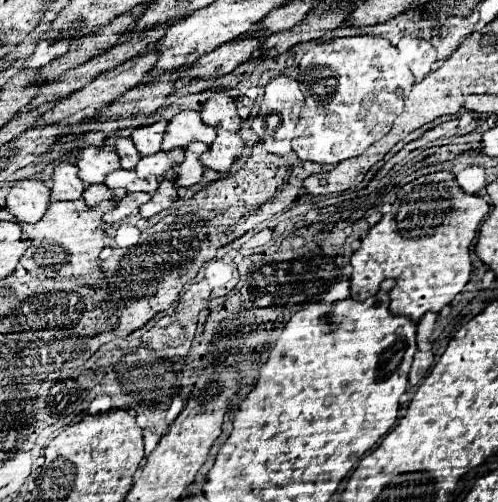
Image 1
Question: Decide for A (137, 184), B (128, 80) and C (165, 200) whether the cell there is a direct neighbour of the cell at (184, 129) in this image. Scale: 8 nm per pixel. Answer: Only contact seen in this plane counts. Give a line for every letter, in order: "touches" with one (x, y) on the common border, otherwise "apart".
A: apart
B: apart
C: apart

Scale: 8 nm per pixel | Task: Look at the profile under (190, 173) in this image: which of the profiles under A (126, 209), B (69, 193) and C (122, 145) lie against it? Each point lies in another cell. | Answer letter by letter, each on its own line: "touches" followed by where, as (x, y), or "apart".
A: apart
B: apart
C: apart

